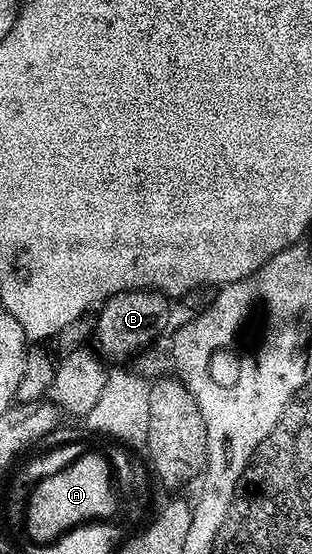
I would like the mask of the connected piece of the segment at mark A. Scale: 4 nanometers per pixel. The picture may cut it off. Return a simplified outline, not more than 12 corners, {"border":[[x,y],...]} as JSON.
{"border":[[86,451],[41,479],[25,533],[52,537],[117,509],[111,462]]}

